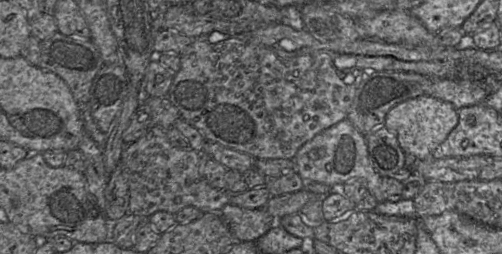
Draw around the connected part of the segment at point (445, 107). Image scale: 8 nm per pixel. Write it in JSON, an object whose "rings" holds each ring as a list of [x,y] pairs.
{"rings":[[[424,95],[395,105],[386,115],[383,126],[395,135],[404,153],[413,159],[433,158],[441,143],[458,125],[458,110],[449,102]]]}

